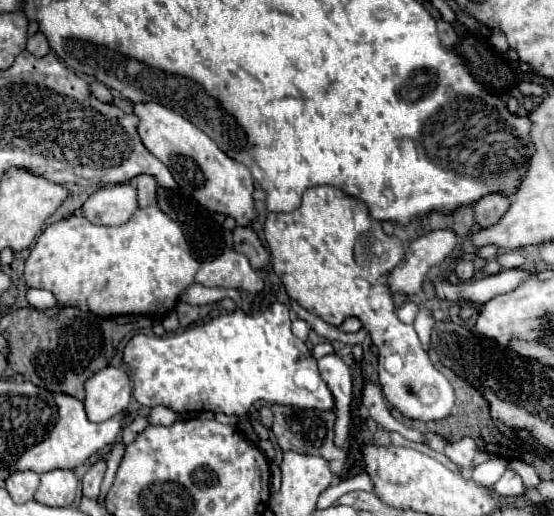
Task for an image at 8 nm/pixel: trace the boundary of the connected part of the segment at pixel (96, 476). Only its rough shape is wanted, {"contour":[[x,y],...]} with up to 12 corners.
{"contour":[[97,463],[81,479],[83,495],[99,497],[107,463]]}

